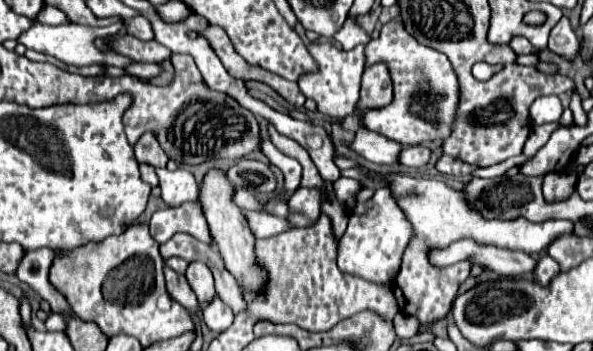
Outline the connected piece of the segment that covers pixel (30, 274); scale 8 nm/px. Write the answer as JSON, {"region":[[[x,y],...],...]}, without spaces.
{"region":[[[39,249],[39,251],[27,251],[23,261],[17,269],[17,279],[27,283],[31,289],[35,289],[45,301],[51,303],[51,311],[57,315],[75,315],[69,303],[65,303],[65,297],[51,285],[47,275],[49,267],[57,253],[53,249]]]}

